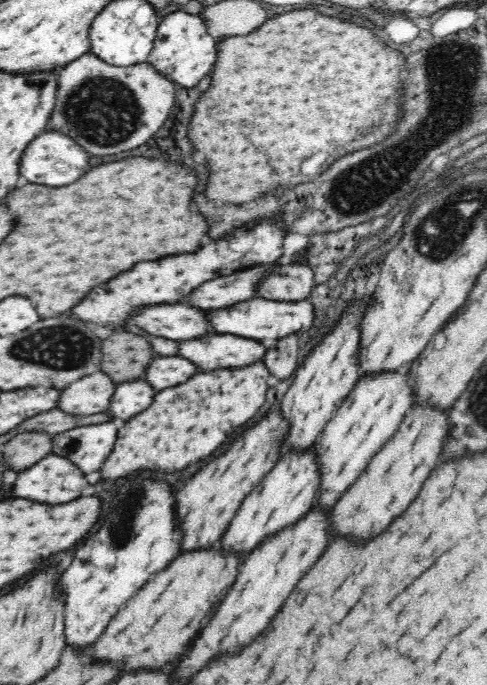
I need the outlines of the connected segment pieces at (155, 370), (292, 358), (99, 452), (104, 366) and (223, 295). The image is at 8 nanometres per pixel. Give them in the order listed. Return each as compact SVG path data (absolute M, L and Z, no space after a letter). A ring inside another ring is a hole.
M160 356L154 358L150 368L146 368L146 382L154 386L154 390L164 390L176 384L186 382L198 372L190 360L180 358L180 356Z
M292 334L280 338L276 346L265 352L265 366L270 370L270 375L278 379L278 382L292 376L292 373L296 370L298 349L298 337L296 334Z
M115 421L100 424L79 426L73 430L59 433L53 437L52 454L66 456L70 462L74 462L84 474L96 472L106 462L108 454L114 448L116 442Z
M114 332L108 336L102 342L101 354L100 371L110 376L115 384L142 376L154 356L148 340L130 332Z
M276 260L270 266L254 266L242 272L236 272L232 276L222 276L216 280L210 280L202 284L202 288L196 288L190 292L190 296L184 300L186 304L202 310L212 310L212 308L226 308L232 304L238 304L242 300L248 300L254 296L254 288L257 287L272 267L281 265Z

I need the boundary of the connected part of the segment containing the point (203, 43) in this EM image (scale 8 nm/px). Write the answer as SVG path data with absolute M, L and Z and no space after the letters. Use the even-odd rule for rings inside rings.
M183 10L167 14L157 28L157 39L153 49L145 60L162 76L169 78L177 87L192 88L196 86L206 72L212 70L216 62L216 42L206 30L206 25L201 17L192 15Z

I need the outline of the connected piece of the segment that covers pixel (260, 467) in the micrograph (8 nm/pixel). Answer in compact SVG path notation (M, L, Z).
M280 407L270 410L258 424L238 436L224 452L224 456L208 462L186 482L186 486L176 494L174 508L174 515L182 529L182 540L178 548L180 553L212 547L220 542L242 501L274 468L281 455L280 442L286 438L288 432L288 421L282 417Z

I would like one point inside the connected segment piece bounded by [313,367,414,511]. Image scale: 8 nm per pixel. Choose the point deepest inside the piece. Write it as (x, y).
(370, 415)

